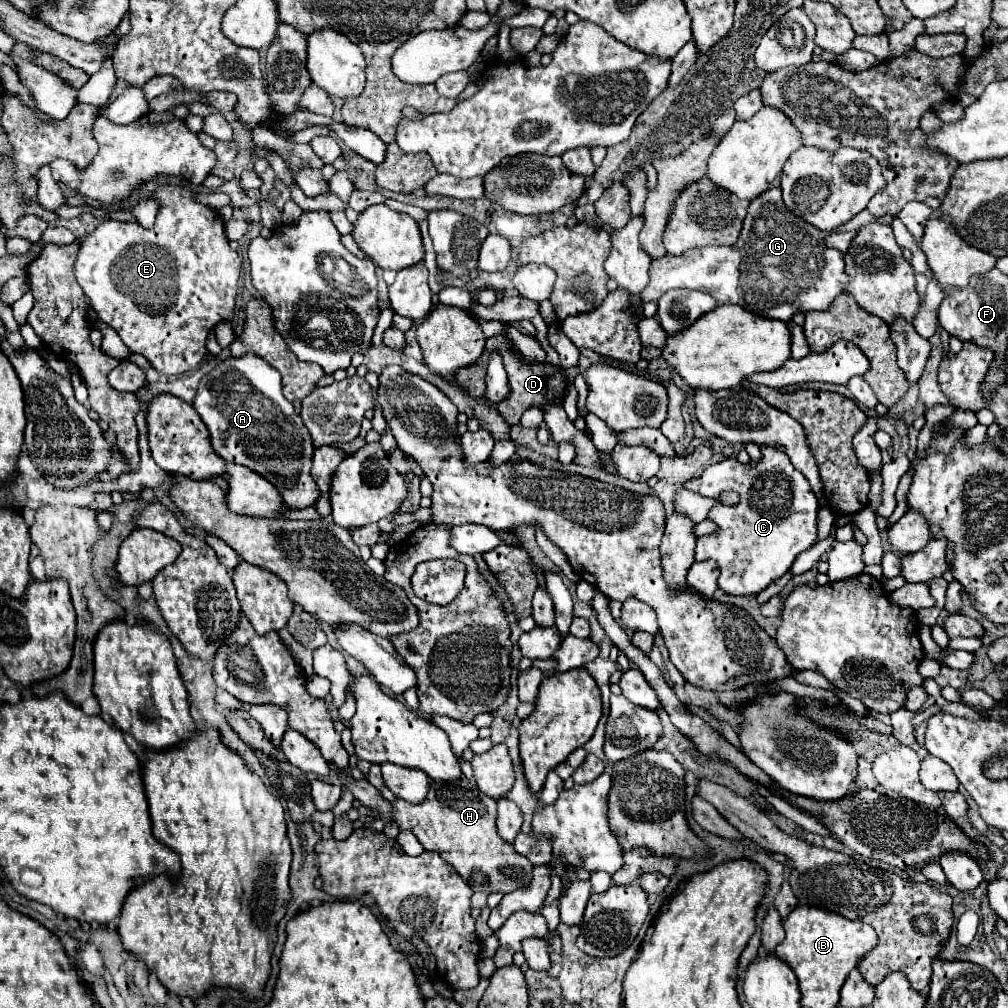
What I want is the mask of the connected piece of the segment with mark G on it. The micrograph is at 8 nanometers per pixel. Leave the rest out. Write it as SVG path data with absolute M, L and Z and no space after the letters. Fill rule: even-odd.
M771 188L751 200L743 230L735 246L705 246L705 248L687 250L679 256L667 254L665 258L655 258L649 268L651 280L645 286L645 296L641 292L641 300L643 302L659 300L671 288L689 288L689 290L701 290L701 292L711 294L719 304L739 304L757 316L789 322L795 310L799 312L827 310L833 298L841 294L845 284L849 282L849 276L845 274L843 268L845 268L843 254L827 248L823 244L821 230L807 224L805 220L801 220L799 216L791 214L785 208L781 200L781 188Z

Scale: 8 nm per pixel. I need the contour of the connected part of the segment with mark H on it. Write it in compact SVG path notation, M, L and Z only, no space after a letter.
M469 778L455 782L431 782L429 794L421 804L409 804L405 800L393 800L393 822L399 830L411 830L425 850L435 850L449 862L457 874L475 892L513 892L525 888L531 882L531 862L517 854L513 846L503 842L495 828L497 802L477 790Z

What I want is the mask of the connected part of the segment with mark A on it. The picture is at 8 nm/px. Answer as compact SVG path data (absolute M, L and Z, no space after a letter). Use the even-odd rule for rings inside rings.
M245 354L241 358L227 358L215 370L205 374L197 386L197 396L193 408L205 422L211 438L213 450L225 460L233 464L247 466L261 476L265 476L273 486L277 486L281 498L285 500L285 508L303 510L315 506L321 492L311 478L311 458L313 458L313 442L311 434L305 428L301 416L295 412L293 404L281 392L281 374L273 370L263 358L255 354Z

